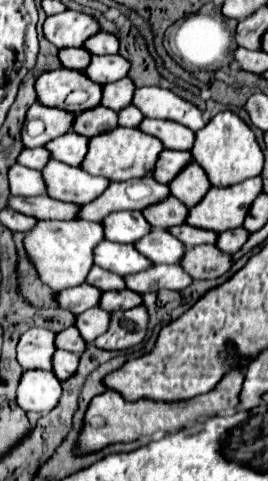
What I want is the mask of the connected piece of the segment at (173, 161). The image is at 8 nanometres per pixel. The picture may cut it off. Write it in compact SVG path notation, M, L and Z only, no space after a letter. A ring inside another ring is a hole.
M162 150L154 168L154 180L160 184L170 184L176 172L188 164L190 152L176 152L176 150Z

